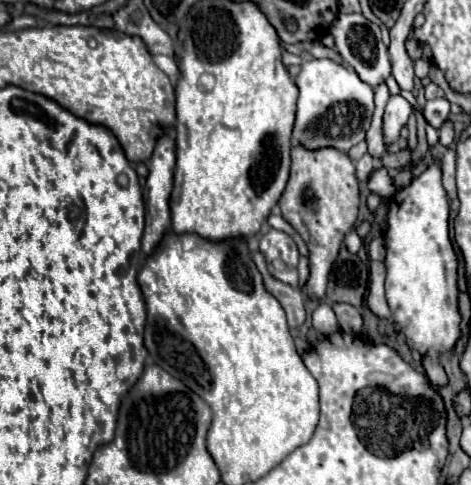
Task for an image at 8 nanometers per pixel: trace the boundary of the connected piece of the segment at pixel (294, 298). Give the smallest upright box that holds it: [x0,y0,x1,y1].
[249,240,305,328]

